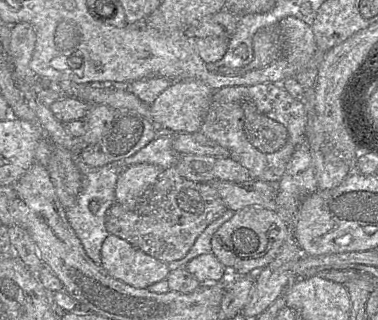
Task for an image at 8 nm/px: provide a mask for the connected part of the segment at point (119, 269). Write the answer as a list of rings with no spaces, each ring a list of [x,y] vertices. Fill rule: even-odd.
[[[110,234],[101,247],[101,265],[112,277],[135,288],[144,289],[152,284],[165,280],[170,272],[168,263],[159,261],[133,247],[130,243]]]

